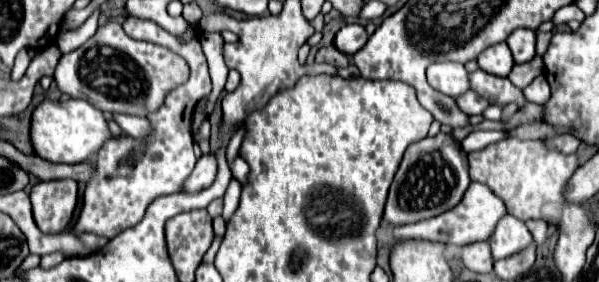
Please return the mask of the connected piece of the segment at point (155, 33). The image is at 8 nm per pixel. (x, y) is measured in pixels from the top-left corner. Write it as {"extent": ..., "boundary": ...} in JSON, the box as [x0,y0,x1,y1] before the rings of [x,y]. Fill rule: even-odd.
{"extent":[69,22,211,240],"boundary":[[[123,22],[123,30],[127,36],[135,40],[147,40],[153,44],[161,44],[181,56],[189,64],[189,80],[173,90],[167,92],[163,106],[157,112],[147,116],[153,132],[151,136],[137,140],[127,134],[119,138],[107,140],[101,150],[91,158],[93,174],[83,190],[83,206],[75,226],[69,230],[71,234],[97,234],[107,236],[109,240],[119,232],[135,226],[145,216],[147,206],[163,196],[181,192],[183,182],[195,168],[195,154],[193,154],[193,134],[191,134],[191,116],[195,104],[211,92],[211,78],[207,70],[207,60],[201,50],[199,38],[181,40],[179,36],[169,34],[155,22]]]}

